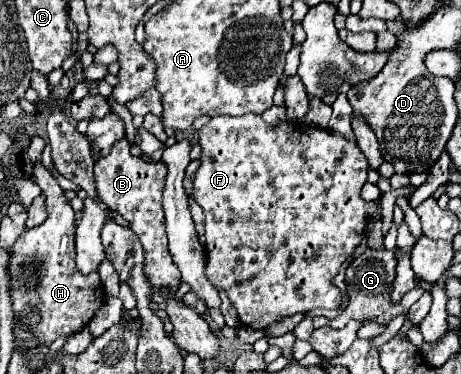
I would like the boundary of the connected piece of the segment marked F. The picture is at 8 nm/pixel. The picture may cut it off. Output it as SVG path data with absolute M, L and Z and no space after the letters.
M240 115L240 117L214 117L200 129L200 145L202 145L202 165L196 171L194 177L194 191L192 199L204 209L206 215L206 273L216 285L216 289L224 289L232 301L232 305L238 311L240 323L252 329L266 329L268 325L292 317L300 311L312 311L312 309L338 309L342 303L342 293L334 285L334 277L338 275L342 263L352 257L354 249L360 245L360 241L366 235L366 223L372 217L380 217L378 203L366 203L360 197L360 189L364 187L368 179L368 161L364 159L362 151L356 147L354 141L344 139L338 133L330 133L326 129L308 127L306 123L280 123L276 127L270 127L264 123L260 115Z

